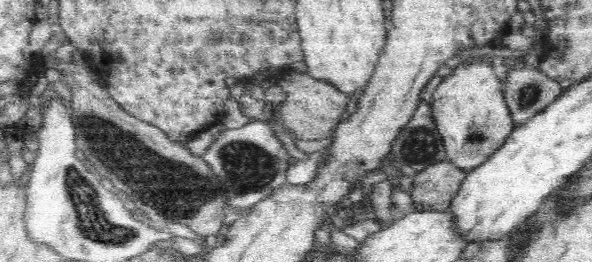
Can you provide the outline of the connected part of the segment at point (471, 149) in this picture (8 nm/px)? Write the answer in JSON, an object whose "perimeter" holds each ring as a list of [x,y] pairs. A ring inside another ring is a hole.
{"perimeter":[[[488,57],[453,62],[454,72],[436,87],[429,103],[447,160],[469,172],[485,163],[505,142],[515,126],[505,101],[502,84]]]}

